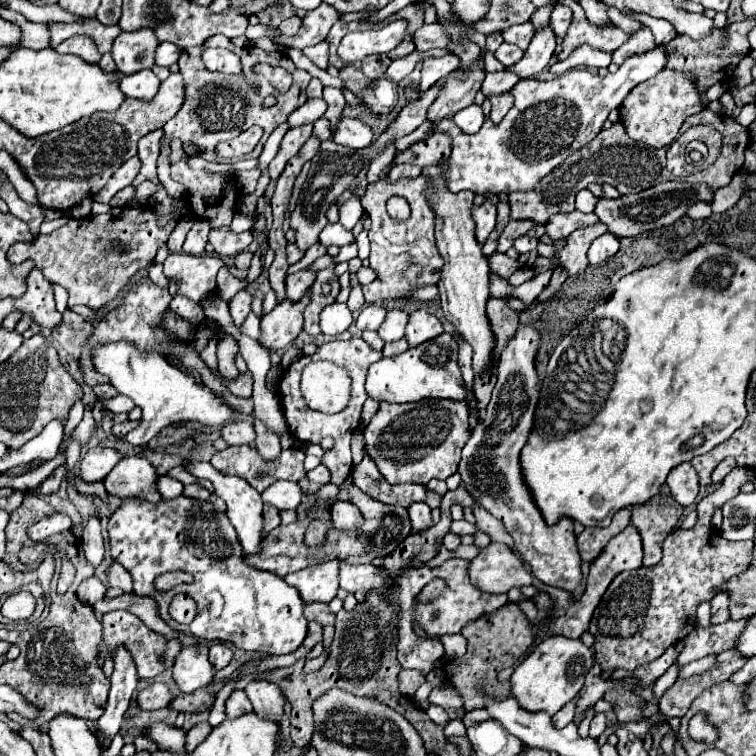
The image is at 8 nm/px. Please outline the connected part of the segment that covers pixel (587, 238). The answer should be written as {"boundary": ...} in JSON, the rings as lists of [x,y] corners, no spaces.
{"boundary":[[[597,222],[595,226],[587,226],[587,228],[579,228],[575,230],[571,236],[567,236],[567,242],[563,244],[561,250],[555,248],[555,244],[539,244],[537,252],[539,256],[549,256],[549,258],[557,258],[559,264],[567,270],[567,274],[579,274],[581,270],[585,270],[589,266],[587,260],[587,250],[591,246],[591,242],[605,234],[607,228],[605,224]]]}

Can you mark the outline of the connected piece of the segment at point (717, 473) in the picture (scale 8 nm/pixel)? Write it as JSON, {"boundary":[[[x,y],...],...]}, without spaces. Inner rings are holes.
{"boundary":[[[725,458],[715,470],[713,470],[713,474],[711,474],[711,480],[713,480],[713,484],[719,484],[719,482],[723,482],[723,478],[735,468],[737,464],[733,462],[733,458]]]}

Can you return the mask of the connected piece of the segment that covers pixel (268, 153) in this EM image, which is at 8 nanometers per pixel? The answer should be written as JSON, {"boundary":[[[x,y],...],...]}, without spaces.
{"boundary":[[[284,122],[272,132],[269,138],[267,138],[267,142],[265,142],[263,146],[263,152],[261,152],[261,156],[259,156],[259,166],[257,166],[261,172],[263,172],[263,170],[269,166],[269,162],[275,158],[281,140],[289,128],[287,122]]]}

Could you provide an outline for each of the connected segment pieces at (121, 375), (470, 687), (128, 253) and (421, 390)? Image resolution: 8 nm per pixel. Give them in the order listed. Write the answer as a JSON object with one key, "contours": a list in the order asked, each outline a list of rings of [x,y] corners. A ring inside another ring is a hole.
{"contours":[[[[123,340],[97,344],[91,350],[91,362],[99,374],[109,376],[109,384],[119,394],[129,396],[143,410],[143,422],[125,436],[125,440],[133,446],[147,444],[153,436],[159,434],[163,426],[169,426],[173,422],[199,422],[203,426],[223,426],[239,414],[207,384],[197,382],[191,374],[185,374],[183,370],[173,366],[159,352],[139,350],[133,342]]],[[[507,602],[505,606],[501,606],[493,614],[487,614],[487,616],[481,616],[481,618],[469,622],[461,630],[461,634],[469,642],[467,654],[457,658],[457,660],[447,662],[445,672],[447,672],[449,682],[461,692],[463,702],[465,702],[465,710],[483,708],[481,696],[475,690],[479,678],[485,680],[485,690],[489,690],[489,694],[497,694],[499,698],[505,698],[505,694],[511,694],[511,682],[499,682],[497,676],[503,668],[515,668],[519,664],[521,656],[535,642],[535,634],[537,634],[533,630],[531,622],[527,620],[525,612],[521,610],[521,606],[517,602]]],[[[181,200],[181,206],[173,212],[165,226],[159,226],[159,216],[151,206],[148,207],[146,219],[145,213],[144,209],[135,209],[131,218],[131,206],[127,204],[121,208],[111,208],[107,214],[71,220],[71,224],[61,226],[47,236],[39,234],[29,244],[9,248],[9,260],[19,264],[31,258],[47,280],[63,286],[69,292],[69,306],[85,304],[89,308],[103,308],[121,294],[133,274],[155,260],[157,250],[167,244],[167,238],[179,220],[189,214],[189,202]]],[[[441,334],[417,348],[409,348],[403,354],[397,354],[393,358],[381,358],[379,362],[375,362],[373,366],[369,366],[367,372],[367,382],[365,382],[365,390],[371,398],[375,400],[387,400],[387,402],[417,402],[421,398],[451,398],[451,400],[465,400],[467,398],[467,388],[465,382],[461,378],[459,364],[457,364],[457,344],[453,342],[451,334]],[[437,344],[439,350],[447,348],[447,362],[443,362],[441,358],[431,364],[427,362],[427,352],[429,346]]]]}

